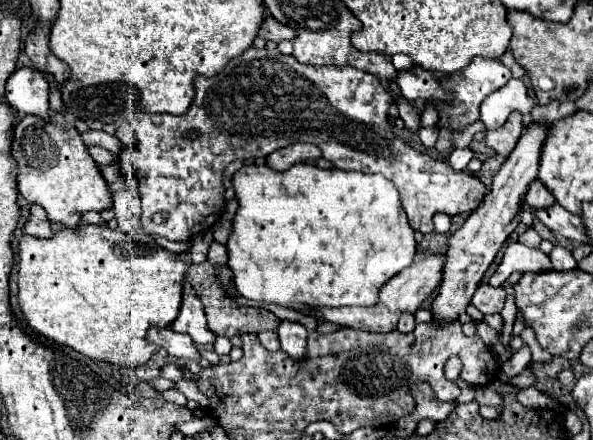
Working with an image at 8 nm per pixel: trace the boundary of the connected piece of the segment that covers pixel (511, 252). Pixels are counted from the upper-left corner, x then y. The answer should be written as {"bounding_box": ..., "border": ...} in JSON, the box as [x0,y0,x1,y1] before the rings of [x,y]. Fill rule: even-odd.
{"bounding_box":[488,242,550,286],"border":[[[520,242],[508,244],[504,258],[492,278],[488,280],[492,286],[502,286],[512,272],[546,272],[550,270],[550,258],[540,248],[528,248]]]}

